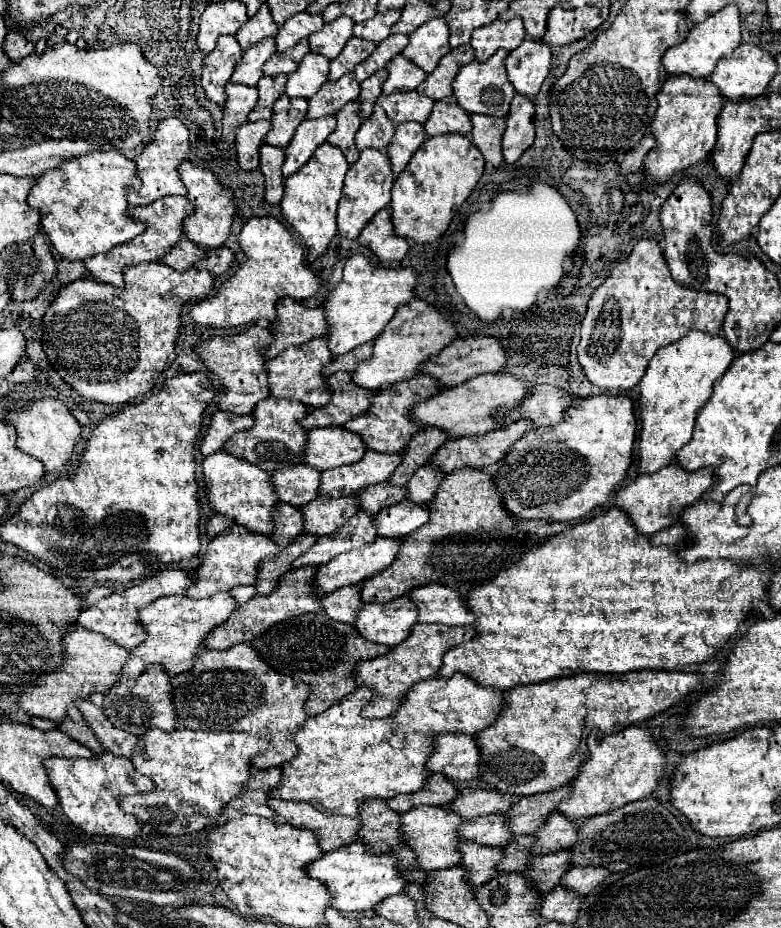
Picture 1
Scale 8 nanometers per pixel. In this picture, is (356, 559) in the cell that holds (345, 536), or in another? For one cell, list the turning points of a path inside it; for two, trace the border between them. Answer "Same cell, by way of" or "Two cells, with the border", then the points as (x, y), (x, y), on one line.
Two cells, with the border (316, 567), (322, 566), (333, 560), (333, 558), (339, 557), (341, 554), (351, 550), (370, 546), (378, 537)

